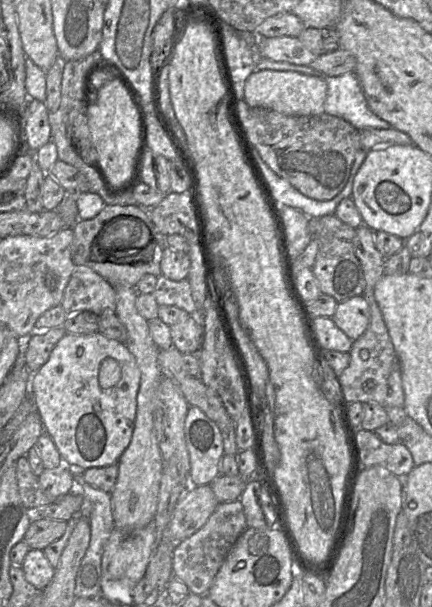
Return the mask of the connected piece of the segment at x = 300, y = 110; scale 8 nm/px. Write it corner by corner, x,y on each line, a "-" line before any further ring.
261,70
252,72
245,81
244,100
251,107
276,111
289,116
313,116
325,112
327,82
317,76
294,71

